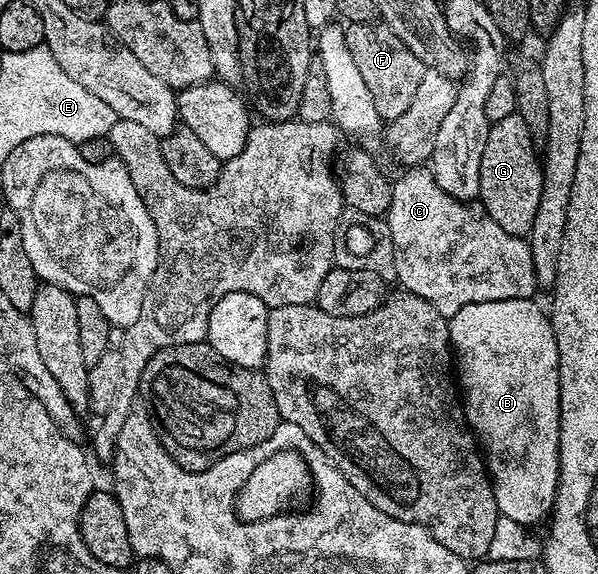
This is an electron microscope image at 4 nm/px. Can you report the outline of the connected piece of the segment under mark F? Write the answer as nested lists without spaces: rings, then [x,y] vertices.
[[[382,22],[370,24],[348,23],[345,28],[345,42],[349,46],[349,54],[353,54],[357,71],[365,78],[365,86],[369,86],[369,94],[373,94],[373,102],[377,106],[380,121],[390,122],[401,118],[405,110],[409,110],[409,102],[413,102],[413,94],[417,94],[417,86],[421,86],[425,65],[421,58],[393,30]]]

